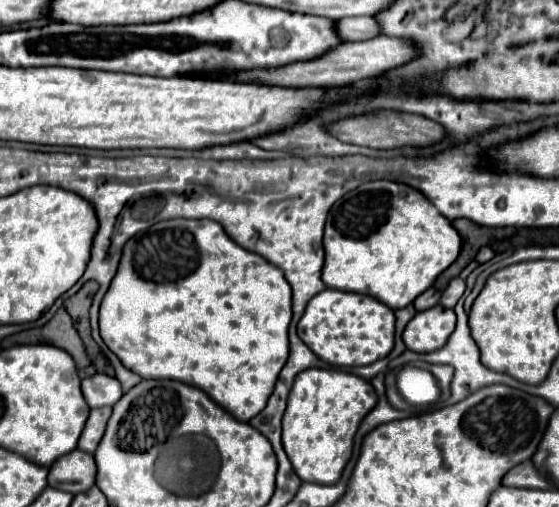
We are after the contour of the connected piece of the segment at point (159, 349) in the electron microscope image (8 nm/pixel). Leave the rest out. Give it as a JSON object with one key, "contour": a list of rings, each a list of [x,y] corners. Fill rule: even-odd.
{"contour":[[[186,218],[164,220],[164,222],[156,222],[146,232],[136,234],[134,238],[130,238],[126,242],[118,272],[116,272],[116,276],[114,276],[114,280],[112,280],[104,300],[102,300],[102,306],[100,306],[100,336],[106,342],[106,346],[120,358],[120,362],[126,368],[130,368],[132,372],[136,372],[138,376],[142,376],[142,378],[168,378],[168,380],[194,384],[194,386],[202,388],[216,404],[220,404],[236,420],[248,422],[266,406],[266,402],[274,390],[276,378],[278,378],[278,374],[288,358],[288,324],[292,318],[290,296],[292,296],[290,284],[286,282],[282,270],[278,266],[270,264],[268,260],[264,260],[262,256],[248,252],[242,246],[238,246],[236,242],[232,242],[230,236],[224,232],[224,228],[218,222],[208,220],[208,218],[202,218],[202,220],[186,220]]]}

